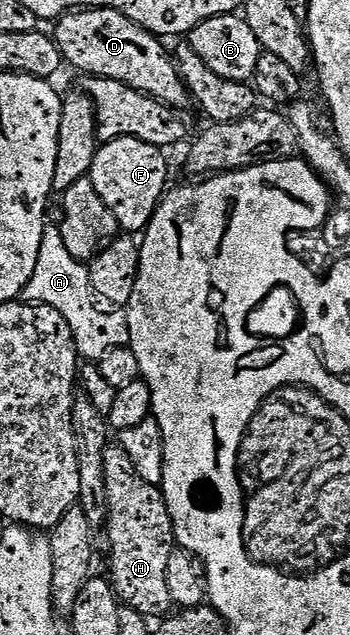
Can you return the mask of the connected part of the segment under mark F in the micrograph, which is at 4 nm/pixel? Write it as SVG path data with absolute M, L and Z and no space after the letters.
M114 140L98 149L89 179L93 182L101 202L109 206L109 214L117 218L124 233L146 233L156 210L163 203L169 191L167 160L163 156L166 155L160 149L145 146L145 142L140 140Z

